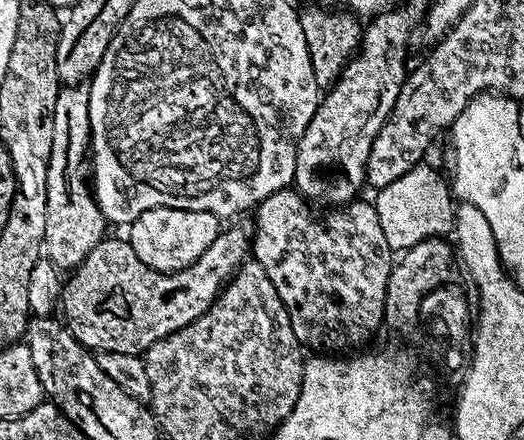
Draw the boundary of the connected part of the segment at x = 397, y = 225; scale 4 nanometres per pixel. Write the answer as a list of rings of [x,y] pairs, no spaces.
[[[427,163],[412,166],[396,183],[377,190],[372,204],[376,215],[380,215],[380,227],[388,235],[391,250],[405,251],[416,247],[416,243],[427,241],[430,237],[442,237],[454,227],[456,200],[450,194],[446,181]]]

